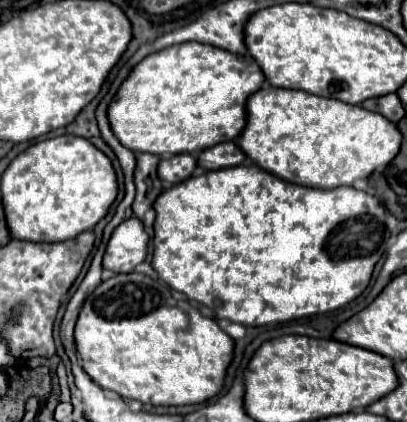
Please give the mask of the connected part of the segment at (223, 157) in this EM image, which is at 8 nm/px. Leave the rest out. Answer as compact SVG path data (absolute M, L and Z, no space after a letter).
M228 140L222 144L216 144L212 148L206 148L198 154L198 168L202 170L220 170L220 168L230 168L238 166L246 160L246 154L240 152L236 142Z

